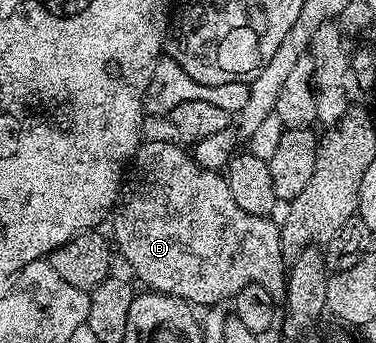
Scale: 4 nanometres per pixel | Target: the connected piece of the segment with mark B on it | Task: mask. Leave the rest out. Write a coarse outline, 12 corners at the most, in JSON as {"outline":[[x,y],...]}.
{"outline":[[141,142],[110,215],[149,291],[200,309],[251,283],[286,252],[227,178]]}

